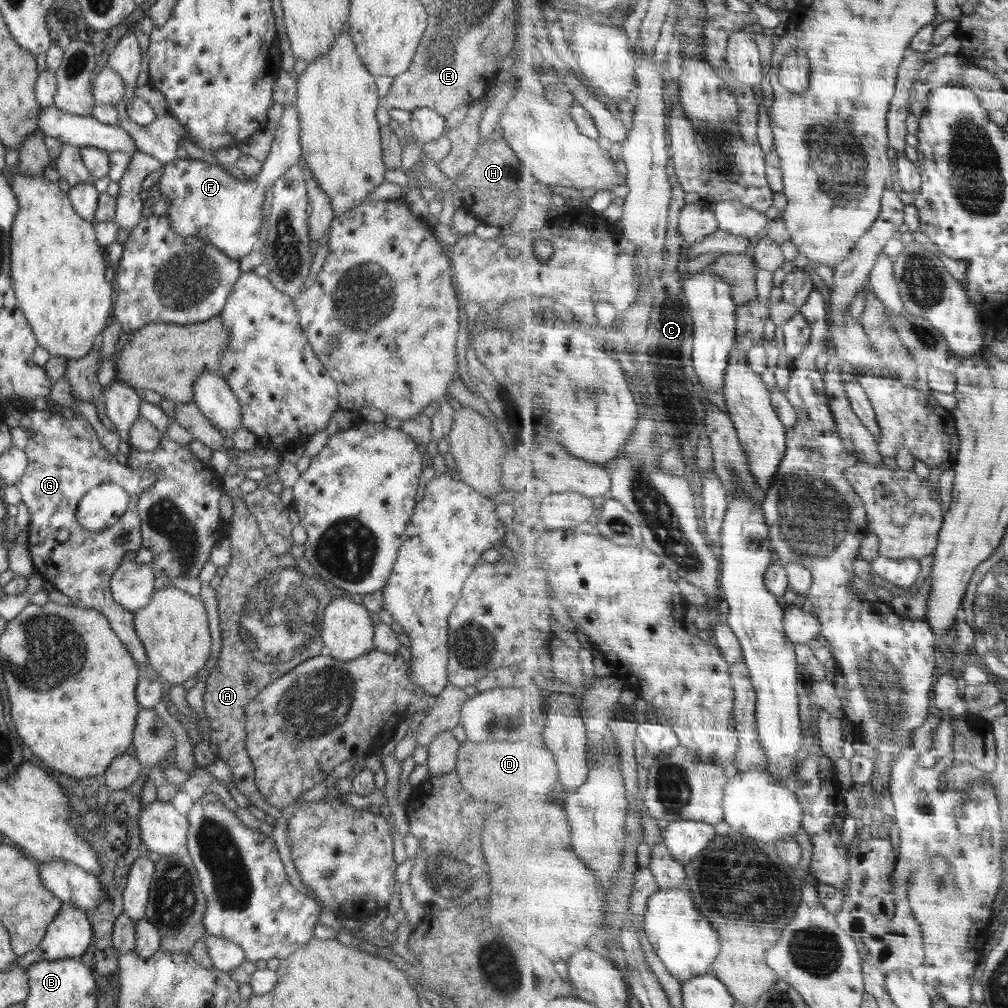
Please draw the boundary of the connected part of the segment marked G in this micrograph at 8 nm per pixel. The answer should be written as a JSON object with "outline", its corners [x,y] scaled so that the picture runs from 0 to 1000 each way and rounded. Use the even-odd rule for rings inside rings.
{"outline":[[[52,403],[44,407],[37,407],[35,405],[25,406],[25,412],[20,419],[20,424],[23,427],[32,427],[32,435],[28,437],[28,441],[23,446],[27,453],[27,464],[17,479],[18,486],[22,491],[22,498],[26,501],[31,511],[31,518],[26,525],[28,527],[27,545],[37,568],[44,576],[52,578],[62,589],[65,589],[73,601],[90,603],[103,609],[107,614],[107,618],[109,618],[109,623],[123,638],[123,641],[125,641],[136,659],[145,659],[147,657],[145,644],[137,633],[135,624],[133,624],[132,607],[125,605],[125,603],[119,601],[111,593],[109,576],[111,570],[119,563],[119,560],[126,553],[134,551],[141,544],[140,516],[137,512],[137,500],[140,491],[146,485],[155,481],[155,478],[158,476],[157,469],[145,465],[133,466],[133,464],[129,464],[126,461],[118,460],[114,452],[107,449],[99,441],[94,428],[89,424],[83,413],[81,413],[80,407],[75,411],[76,415],[63,415],[60,410],[59,405]],[[100,479],[110,479],[119,482],[127,490],[129,499],[124,510],[121,512],[120,518],[111,522],[106,528],[93,528],[81,523],[77,519],[75,508],[78,497],[85,491],[85,488],[88,488],[89,484]],[[61,524],[69,527],[68,535],[65,538],[60,538],[57,535]]]}

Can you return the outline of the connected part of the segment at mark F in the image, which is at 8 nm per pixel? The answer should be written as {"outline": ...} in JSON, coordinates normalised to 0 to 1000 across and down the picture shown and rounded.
{"outline":[[[292,103],[282,105],[280,117],[272,123],[273,137],[269,149],[261,161],[258,171],[241,181],[231,175],[228,169],[222,169],[222,165],[214,165],[197,158],[177,158],[175,161],[164,163],[163,172],[158,178],[159,196],[169,197],[169,206],[165,210],[165,216],[170,217],[170,226],[179,233],[190,233],[204,241],[216,245],[230,257],[239,258],[241,254],[248,252],[249,248],[257,244],[258,227],[261,224],[260,202],[264,198],[266,188],[286,167],[299,159],[300,147],[298,145],[298,119],[296,109]]]}

